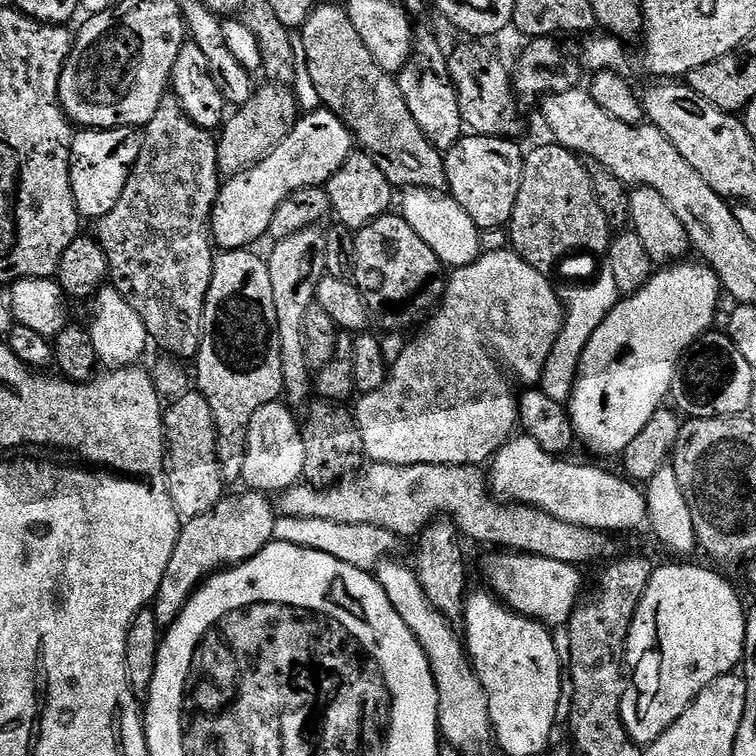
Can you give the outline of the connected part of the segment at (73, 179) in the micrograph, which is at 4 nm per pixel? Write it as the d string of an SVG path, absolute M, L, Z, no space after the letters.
M90 128L73 135L68 162L70 190L74 192L76 209L85 221L100 220L118 206L134 162L138 162L143 141L143 135L134 128Z

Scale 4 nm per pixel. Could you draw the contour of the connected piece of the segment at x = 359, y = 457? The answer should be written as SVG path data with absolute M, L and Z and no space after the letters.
M317 399L316 404L309 403L308 417L303 417L302 431L304 433L304 445L306 446L306 466L304 467L304 480L314 488L331 488L337 480L353 475L365 467L366 457L362 446L362 434L356 425L355 415L348 412L343 403L331 400Z

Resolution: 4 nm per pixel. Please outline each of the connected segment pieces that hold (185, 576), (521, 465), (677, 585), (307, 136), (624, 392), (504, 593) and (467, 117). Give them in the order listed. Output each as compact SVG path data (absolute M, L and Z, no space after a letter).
M244 490L241 493L241 496L225 495L212 507L212 511L183 521L174 554L170 554L166 574L162 574L156 599L150 605L157 624L173 624L187 606L192 593L207 577L254 558L267 544L273 543L278 515L273 501L262 492Z
M520 434L503 444L492 457L486 472L488 487L501 502L533 504L538 510L546 510L546 514L554 514L554 518L599 532L628 532L647 521L648 498L639 483L620 474L614 476L592 464L567 464L566 461L542 450L534 438Z
M672 562L676 564L668 564L665 568L657 567L653 571L650 582L646 586L646 590L642 594L642 602L638 606L638 610L632 619L632 625L628 631L628 643L624 646L624 662L627 668L626 683L623 685L620 694L620 717L624 723L624 729L628 732L628 737L635 744L647 746L653 744L657 738L665 732L674 722L678 722L678 718L682 718L682 714L692 704L693 698L700 693L703 688L710 686L718 678L735 673L741 667L744 658L744 639L746 638L746 604L740 601L738 593L732 589L732 584L728 580L723 580L716 572L711 572L708 568L699 568L696 564L688 564L692 562Z
M316 106L313 112L305 111L297 120L294 130L266 158L262 158L253 168L239 172L237 176L229 176L220 185L220 193L216 205L212 207L210 235L215 247L220 250L248 250L268 234L270 222L274 220L274 210L282 204L287 196L303 188L318 188L327 185L328 179L346 162L346 158L354 151L352 131L347 124L338 118L329 108Z
M676 262L659 269L634 295L621 299L610 314L594 330L580 359L580 369L572 386L570 415L579 443L585 444L596 456L619 457L630 446L631 440L642 431L642 426L669 399L676 363L684 351L713 327L716 307L720 304L722 289L714 270L703 262L688 264Z
M500 550L492 555L496 556L490 557L484 564L484 576L488 579L487 587L503 603L545 626L567 625L582 596L580 587L584 580L580 577L581 569L577 565L554 562L554 558L527 556L525 552Z
M464 42L447 53L450 78L458 94L458 110L462 110L465 129L478 136L519 137L524 124L513 92L510 68L503 64L484 42Z

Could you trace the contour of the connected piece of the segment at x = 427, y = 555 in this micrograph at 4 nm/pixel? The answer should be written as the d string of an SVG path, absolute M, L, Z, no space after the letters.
M437 518L431 524L427 524L424 527L424 531L420 533L415 541L416 564L414 563L414 571L418 582L422 586L426 598L430 598L430 606L434 606L434 610L441 612L451 622L459 621L463 617L466 595L470 590L470 587L468 588L468 568L464 565L463 543L465 544L465 541L462 539L460 531L456 528L456 523L447 518Z

